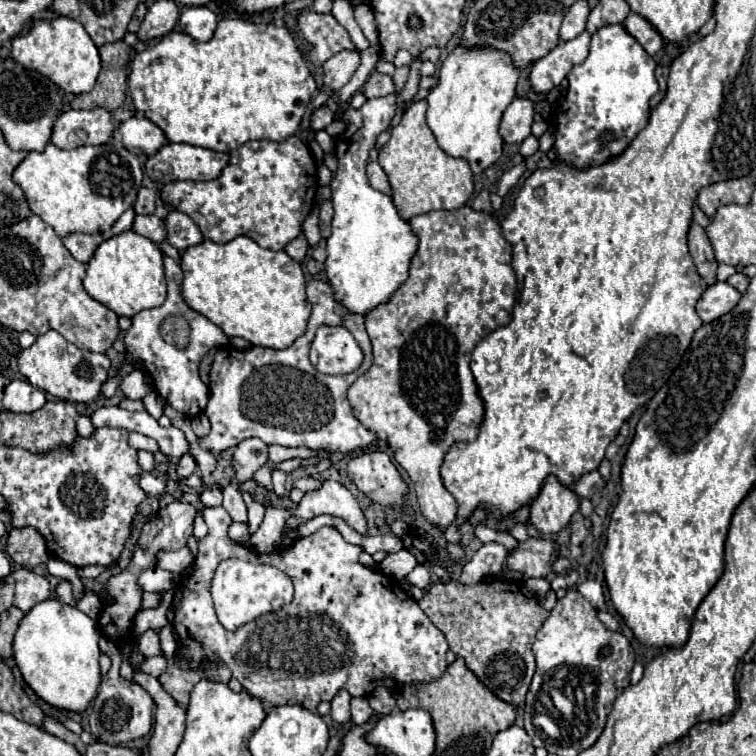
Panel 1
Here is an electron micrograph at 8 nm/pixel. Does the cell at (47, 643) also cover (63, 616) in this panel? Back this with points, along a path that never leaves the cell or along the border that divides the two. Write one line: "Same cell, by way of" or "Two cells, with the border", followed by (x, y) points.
Same cell, by way of (55, 630)

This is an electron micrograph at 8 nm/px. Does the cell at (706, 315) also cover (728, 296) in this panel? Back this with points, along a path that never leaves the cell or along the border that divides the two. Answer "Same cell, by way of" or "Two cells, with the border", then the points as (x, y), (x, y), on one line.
Same cell, by way of (720, 308)

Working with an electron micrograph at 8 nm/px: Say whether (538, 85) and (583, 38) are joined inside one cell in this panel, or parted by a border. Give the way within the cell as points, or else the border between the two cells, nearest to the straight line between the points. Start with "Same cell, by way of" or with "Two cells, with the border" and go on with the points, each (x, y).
Same cell, by way of (537, 81), (544, 63)

